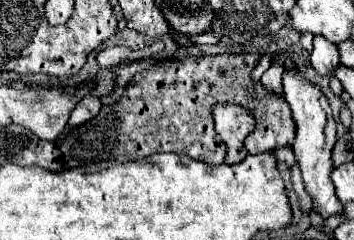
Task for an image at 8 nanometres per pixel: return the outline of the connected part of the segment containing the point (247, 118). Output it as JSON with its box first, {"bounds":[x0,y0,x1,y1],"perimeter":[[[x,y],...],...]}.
{"bounds":[213,104,253,164],"perimeter":[[[217,104],[213,108],[215,132],[227,146],[225,164],[237,164],[247,156],[243,140],[253,130],[253,116],[237,104]]]}

